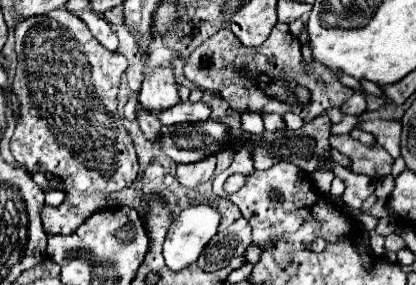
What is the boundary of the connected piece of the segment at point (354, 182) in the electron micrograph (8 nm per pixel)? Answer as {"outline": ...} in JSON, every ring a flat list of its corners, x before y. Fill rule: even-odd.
{"outline":[[334,163,334,173,346,183,344,191,344,203,360,209,360,205,374,193,374,179,364,177,364,175,352,175,346,167,340,167]]}

